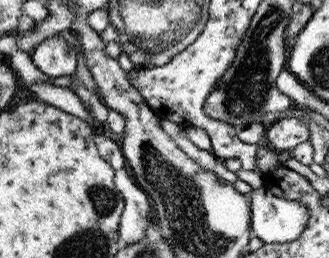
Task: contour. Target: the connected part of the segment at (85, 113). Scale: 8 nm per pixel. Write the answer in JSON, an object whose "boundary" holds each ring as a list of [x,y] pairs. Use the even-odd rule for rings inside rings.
{"boundary":[[[56,81],[28,86],[38,101],[44,101],[66,113],[72,114],[81,120],[88,121],[90,109],[65,85]]]}

